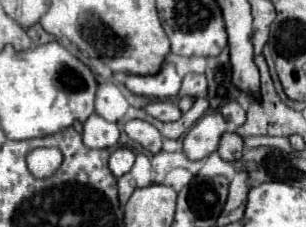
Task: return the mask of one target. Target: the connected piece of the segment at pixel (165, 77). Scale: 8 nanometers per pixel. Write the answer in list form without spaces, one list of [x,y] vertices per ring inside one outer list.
[[[164,63],[164,67],[160,69],[160,73],[156,75],[130,75],[124,85],[134,93],[134,95],[142,95],[148,99],[170,99],[178,95],[182,79],[178,77],[176,69],[172,63]]]

